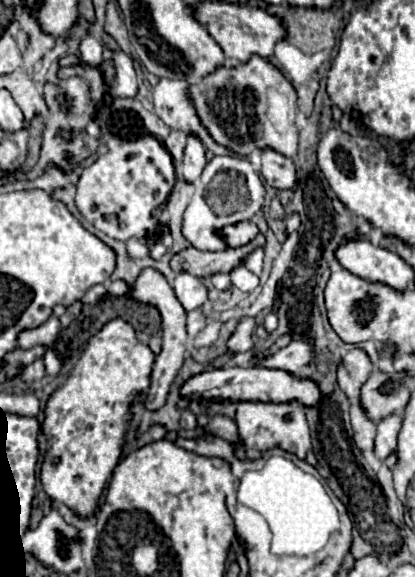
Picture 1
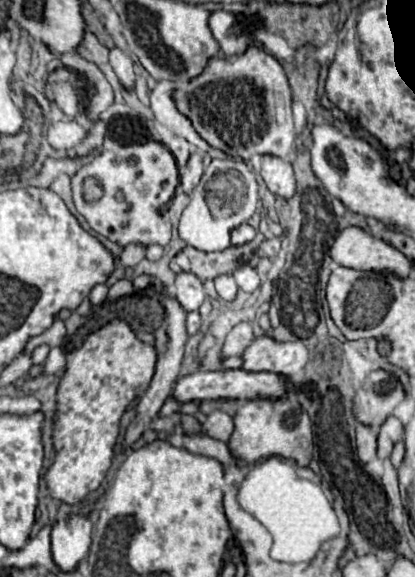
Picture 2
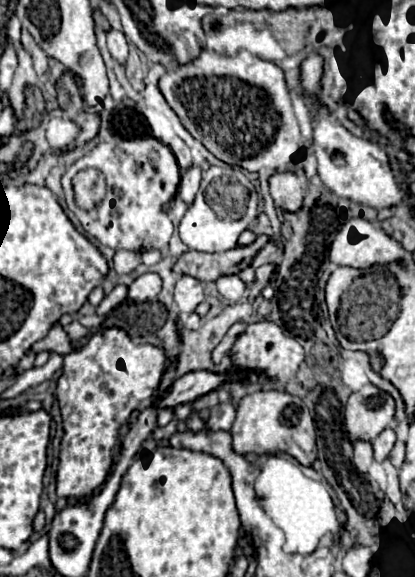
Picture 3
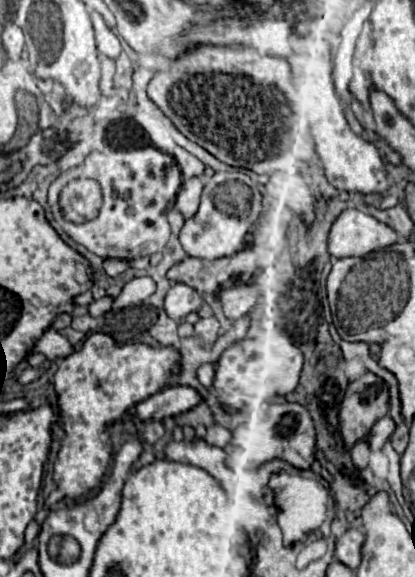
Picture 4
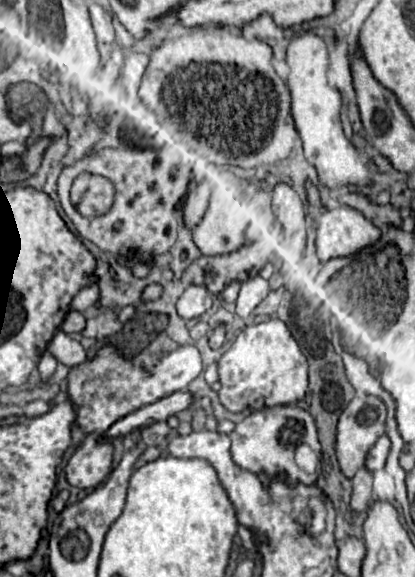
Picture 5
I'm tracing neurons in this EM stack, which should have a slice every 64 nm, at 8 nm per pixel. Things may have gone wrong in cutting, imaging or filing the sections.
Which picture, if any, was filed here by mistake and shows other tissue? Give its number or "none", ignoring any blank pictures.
none

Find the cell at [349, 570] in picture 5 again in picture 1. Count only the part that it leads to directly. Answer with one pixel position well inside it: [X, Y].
[367, 570]

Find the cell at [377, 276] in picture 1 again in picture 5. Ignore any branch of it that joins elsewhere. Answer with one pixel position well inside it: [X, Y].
[340, 231]

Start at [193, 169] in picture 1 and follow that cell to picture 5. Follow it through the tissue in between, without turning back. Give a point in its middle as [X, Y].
[198, 201]

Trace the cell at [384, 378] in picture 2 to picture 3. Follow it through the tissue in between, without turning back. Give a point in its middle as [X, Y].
[371, 410]

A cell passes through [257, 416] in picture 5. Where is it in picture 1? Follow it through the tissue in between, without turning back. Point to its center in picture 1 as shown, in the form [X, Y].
[262, 426]

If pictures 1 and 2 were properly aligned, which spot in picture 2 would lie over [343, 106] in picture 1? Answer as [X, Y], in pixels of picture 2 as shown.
[337, 106]

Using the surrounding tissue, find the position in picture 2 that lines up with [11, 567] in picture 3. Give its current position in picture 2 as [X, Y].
[10, 568]

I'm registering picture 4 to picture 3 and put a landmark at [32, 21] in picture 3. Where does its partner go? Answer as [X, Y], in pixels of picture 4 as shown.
[29, 31]

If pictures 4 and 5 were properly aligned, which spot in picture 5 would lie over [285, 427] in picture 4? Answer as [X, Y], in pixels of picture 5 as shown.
[292, 430]

